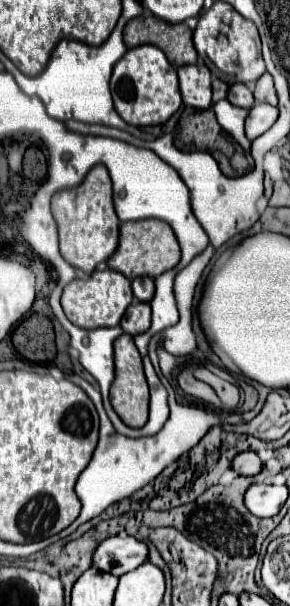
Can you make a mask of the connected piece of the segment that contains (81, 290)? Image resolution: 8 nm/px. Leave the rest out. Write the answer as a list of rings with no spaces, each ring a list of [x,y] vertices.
[[[95,270],[89,278],[83,280],[73,280],[65,286],[63,294],[61,294],[61,306],[65,316],[81,326],[81,328],[103,328],[103,326],[117,326],[121,316],[125,314],[127,306],[133,300],[133,292],[131,292],[131,282],[115,272],[115,270]]]

